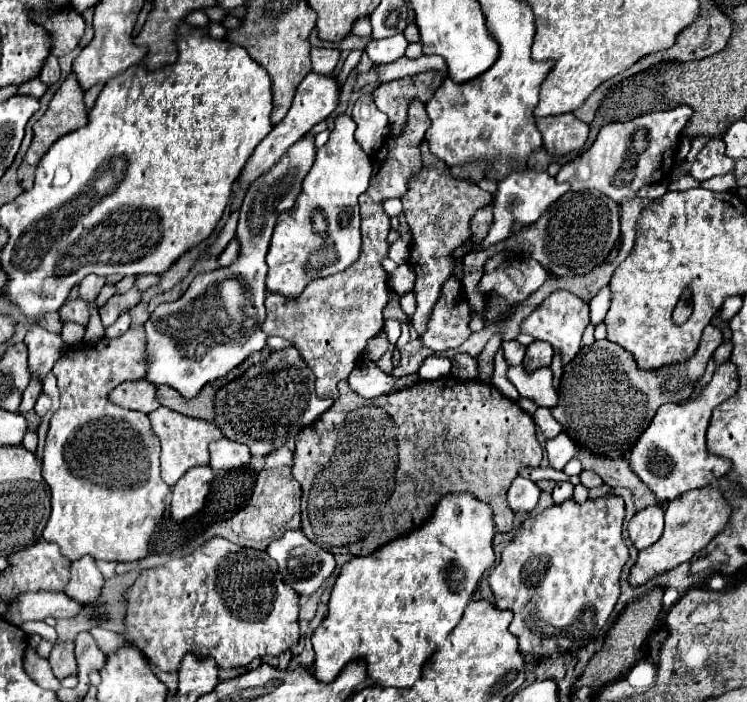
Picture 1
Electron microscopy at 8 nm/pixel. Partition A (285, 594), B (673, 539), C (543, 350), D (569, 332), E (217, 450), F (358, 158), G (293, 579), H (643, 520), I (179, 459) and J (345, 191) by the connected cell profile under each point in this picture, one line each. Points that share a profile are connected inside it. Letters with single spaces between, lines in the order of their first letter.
A
B
C
D
E
F J
G
H
I

